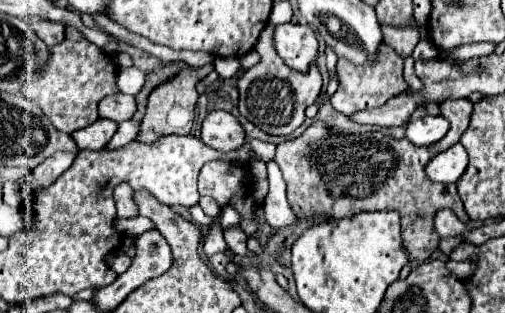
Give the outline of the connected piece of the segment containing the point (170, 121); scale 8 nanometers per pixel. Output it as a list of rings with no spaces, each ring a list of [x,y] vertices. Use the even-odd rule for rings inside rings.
[[[207,64],[203,68],[191,68],[191,70],[185,70],[181,72],[175,80],[155,88],[149,96],[149,102],[147,102],[147,114],[141,122],[141,132],[137,136],[139,142],[145,142],[145,144],[151,144],[155,142],[157,138],[161,136],[167,136],[167,134],[189,134],[193,130],[193,122],[195,122],[195,104],[197,104],[197,80],[201,76],[207,76],[215,70],[213,64]]]

